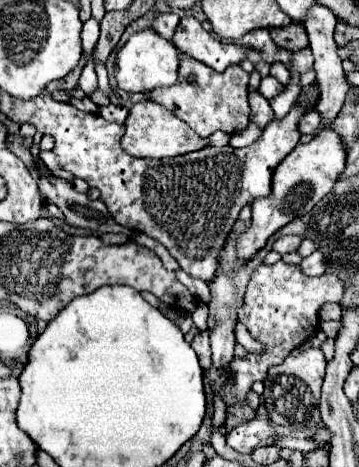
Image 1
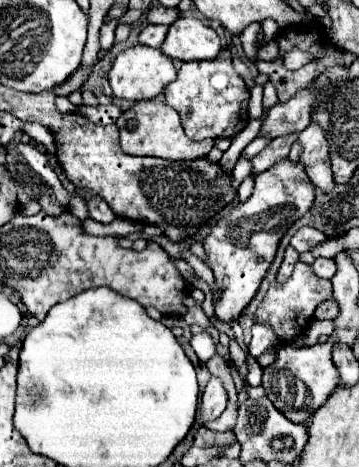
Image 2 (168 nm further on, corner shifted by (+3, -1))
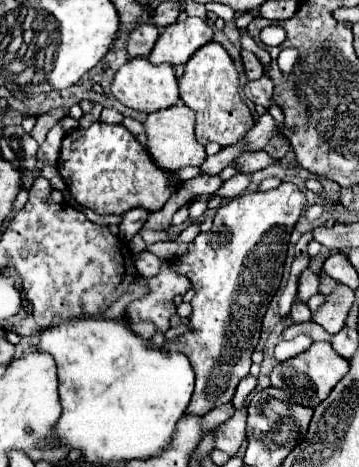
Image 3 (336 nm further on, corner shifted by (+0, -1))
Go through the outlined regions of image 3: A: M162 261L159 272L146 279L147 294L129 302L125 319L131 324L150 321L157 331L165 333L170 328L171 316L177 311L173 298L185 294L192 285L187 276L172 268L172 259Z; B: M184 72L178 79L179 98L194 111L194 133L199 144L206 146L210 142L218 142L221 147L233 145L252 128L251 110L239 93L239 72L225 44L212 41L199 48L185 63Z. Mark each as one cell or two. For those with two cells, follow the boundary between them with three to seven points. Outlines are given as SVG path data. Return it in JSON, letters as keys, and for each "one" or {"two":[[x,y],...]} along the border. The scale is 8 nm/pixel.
{"A":"one","B":"one"}

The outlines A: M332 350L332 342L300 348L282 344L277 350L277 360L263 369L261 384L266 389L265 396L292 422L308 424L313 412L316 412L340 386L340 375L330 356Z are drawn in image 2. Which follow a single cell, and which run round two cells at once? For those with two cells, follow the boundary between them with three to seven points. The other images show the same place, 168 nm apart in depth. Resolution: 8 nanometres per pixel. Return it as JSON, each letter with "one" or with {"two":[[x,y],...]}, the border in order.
{"A":"one"}

